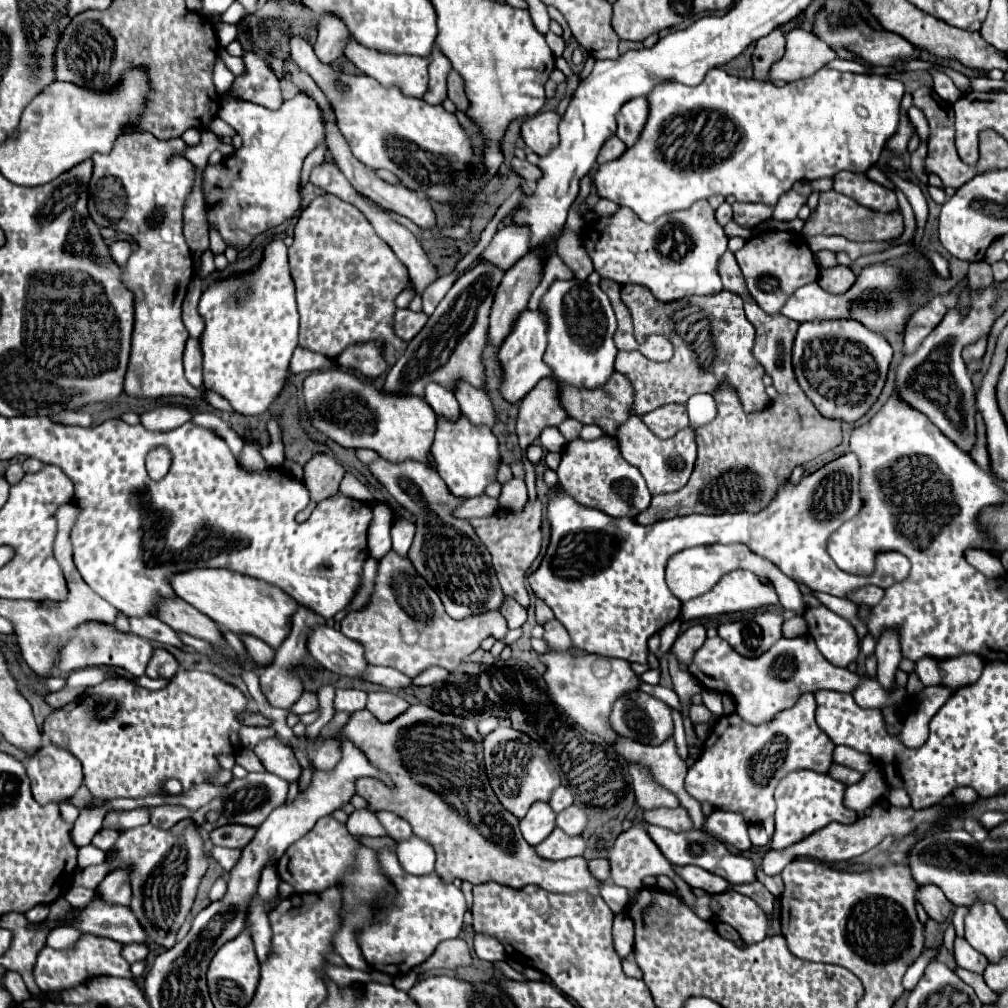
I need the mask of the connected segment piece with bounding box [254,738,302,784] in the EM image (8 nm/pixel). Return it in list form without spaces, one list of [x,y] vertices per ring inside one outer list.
[[[268,738],[268,740],[258,742],[254,752],[270,774],[276,774],[278,778],[282,778],[290,784],[300,780],[302,768],[298,764],[294,752],[286,750],[286,746],[278,746],[278,738]]]

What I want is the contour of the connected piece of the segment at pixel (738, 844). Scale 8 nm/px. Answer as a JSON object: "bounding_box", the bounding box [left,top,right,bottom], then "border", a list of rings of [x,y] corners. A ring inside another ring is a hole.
{"bounding_box":[704,810,752,850],"border":[[[714,810],[710,816],[704,818],[704,832],[724,840],[726,844],[734,846],[736,850],[750,850],[752,842],[748,838],[748,824],[740,814]]]}

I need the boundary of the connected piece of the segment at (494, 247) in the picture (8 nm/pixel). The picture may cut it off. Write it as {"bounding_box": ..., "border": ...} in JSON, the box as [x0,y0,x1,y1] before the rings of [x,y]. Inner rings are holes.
{"bounding_box":[482,226,530,270],"border":[[[506,226],[496,232],[490,246],[482,252],[482,260],[494,262],[508,270],[518,258],[522,258],[530,248],[530,228],[526,226]]]}

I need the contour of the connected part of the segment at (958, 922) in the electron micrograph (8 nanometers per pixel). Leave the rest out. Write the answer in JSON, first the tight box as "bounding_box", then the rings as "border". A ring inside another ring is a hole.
{"bounding_box":[952,906,968,937],"border":[[[960,906],[956,909],[955,913],[952,916],[952,923],[958,937],[964,937],[964,930],[962,928],[962,924],[967,913],[968,907]]]}

